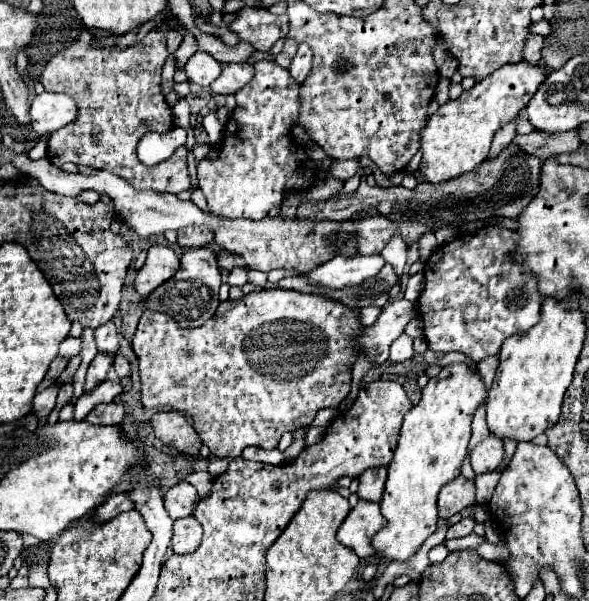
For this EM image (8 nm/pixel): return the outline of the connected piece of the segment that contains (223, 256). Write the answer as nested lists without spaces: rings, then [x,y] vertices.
[[[226,249],[218,251],[216,259],[218,259],[220,269],[224,269],[224,271],[230,271],[230,269],[234,269],[234,267],[244,267],[244,259],[242,259],[242,257],[238,257],[238,255],[228,253]]]

